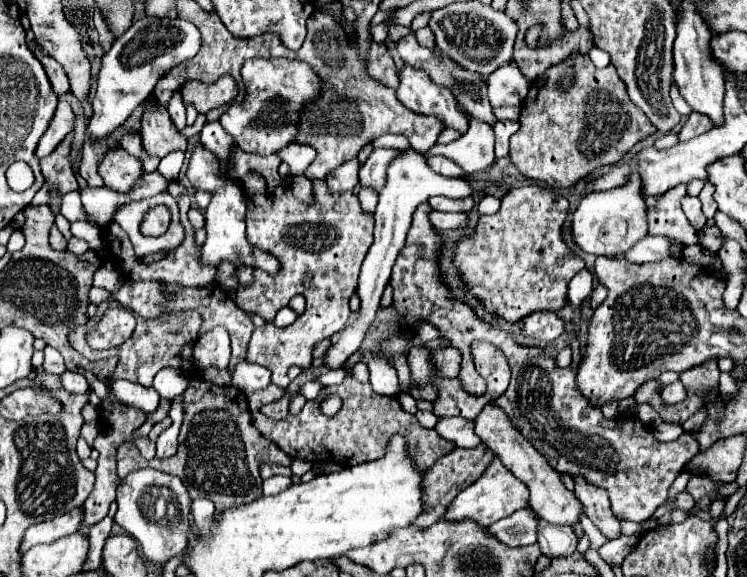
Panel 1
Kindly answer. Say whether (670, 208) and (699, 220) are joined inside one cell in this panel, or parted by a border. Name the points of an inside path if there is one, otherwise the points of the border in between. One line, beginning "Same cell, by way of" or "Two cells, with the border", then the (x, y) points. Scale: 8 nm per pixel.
Two cells, with the border (687, 195), (681, 200), (681, 206), (689, 222), (699, 232)

